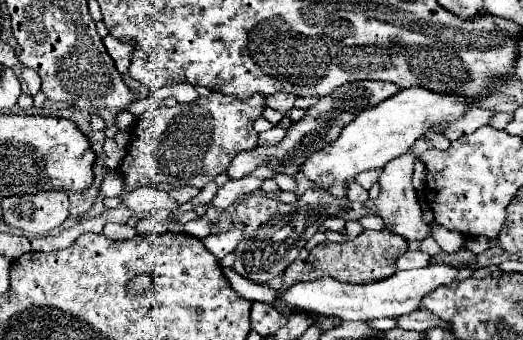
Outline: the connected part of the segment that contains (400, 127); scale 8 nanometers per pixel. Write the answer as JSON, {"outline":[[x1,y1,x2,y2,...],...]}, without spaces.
{"outline":[[406,88,392,98,380,102,374,108,358,114,340,134,340,138,328,148,314,152,302,166,304,176,314,182,316,188,324,188,334,196,346,196,346,182,356,174,372,168,384,168,386,162,406,152,418,138,432,126,452,124,462,118,468,106,476,104,456,94,436,94,426,88]]}

